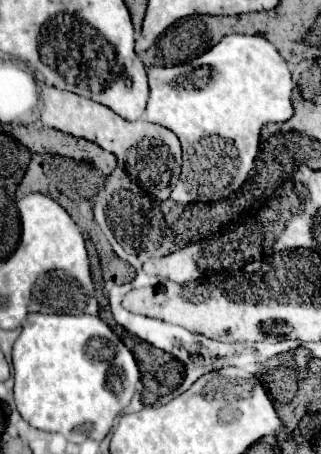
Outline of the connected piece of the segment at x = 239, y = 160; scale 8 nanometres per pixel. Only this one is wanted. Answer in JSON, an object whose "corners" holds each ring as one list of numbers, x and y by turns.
{"corners":[[226,35,218,45,214,45,210,51,206,51,204,55,196,57,190,63,184,65,174,65,174,67,150,67,148,69,148,79,150,79,150,99,148,99,148,109,146,109,146,119,152,123,158,123,162,127,168,127,170,131,174,131,182,143,182,173,180,173,180,181,174,187,170,199,178,201,178,203,212,203,212,201,220,201,224,197,228,197,230,193,234,193,248,177,250,169,254,167,254,159,258,155,258,145,260,145,260,129,262,125,270,123,270,121,288,121,294,115,294,107,292,107,292,89,294,89,294,81,292,81,292,71,286,63,286,59,280,55,280,51,264,37,264,35]]}

